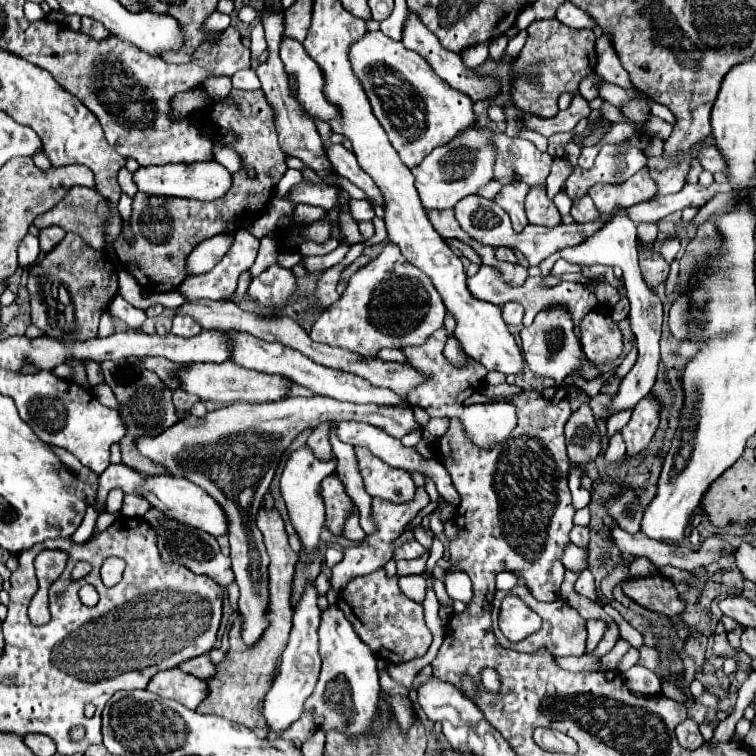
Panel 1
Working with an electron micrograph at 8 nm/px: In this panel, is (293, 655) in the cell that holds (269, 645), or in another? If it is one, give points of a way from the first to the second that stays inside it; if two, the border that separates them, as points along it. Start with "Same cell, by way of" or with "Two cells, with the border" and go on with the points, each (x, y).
Two cells, with the border (275, 671), (278, 667), (279, 659), (282, 657), (283, 651), (286, 649), (289, 640), (289, 635), (292, 629), (293, 605)

